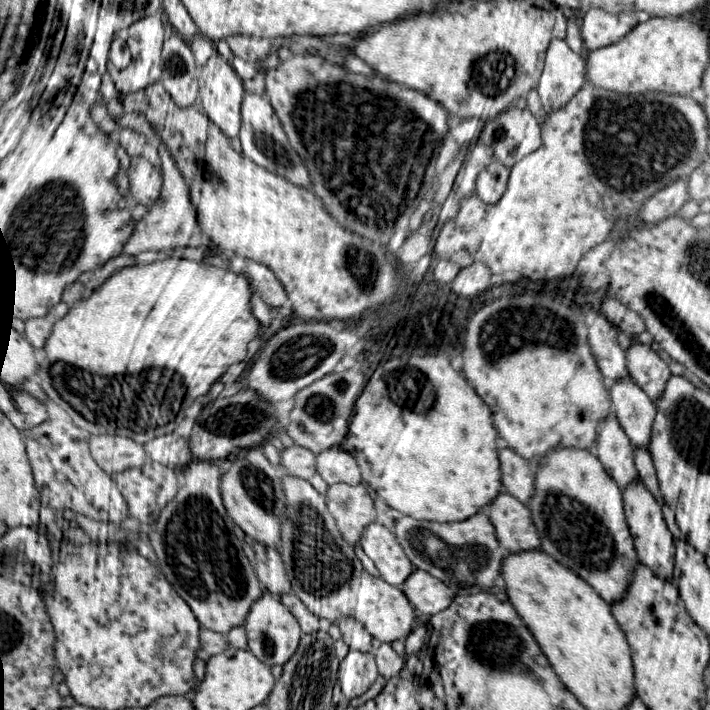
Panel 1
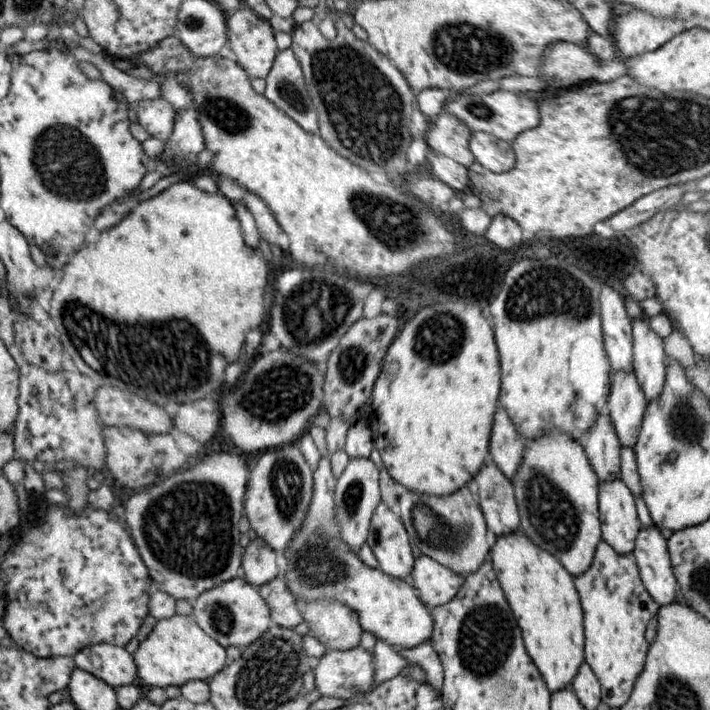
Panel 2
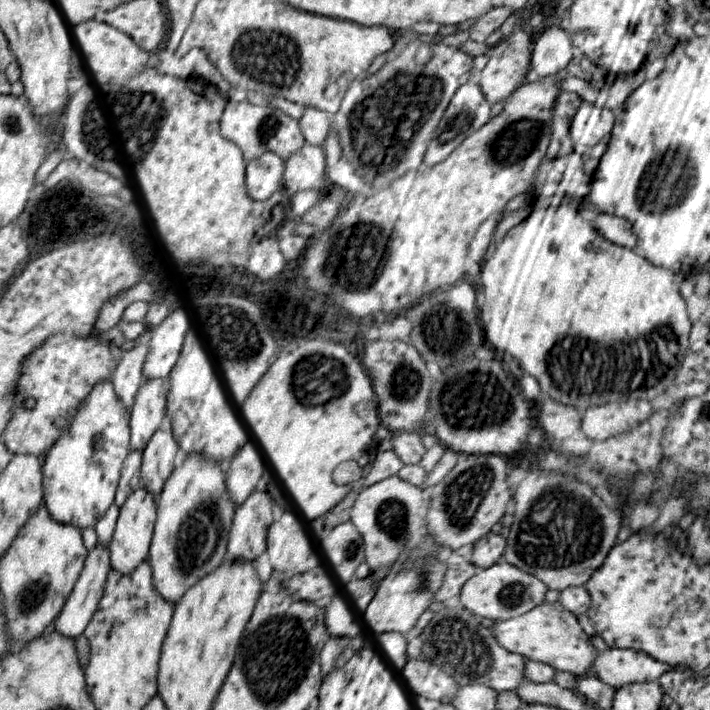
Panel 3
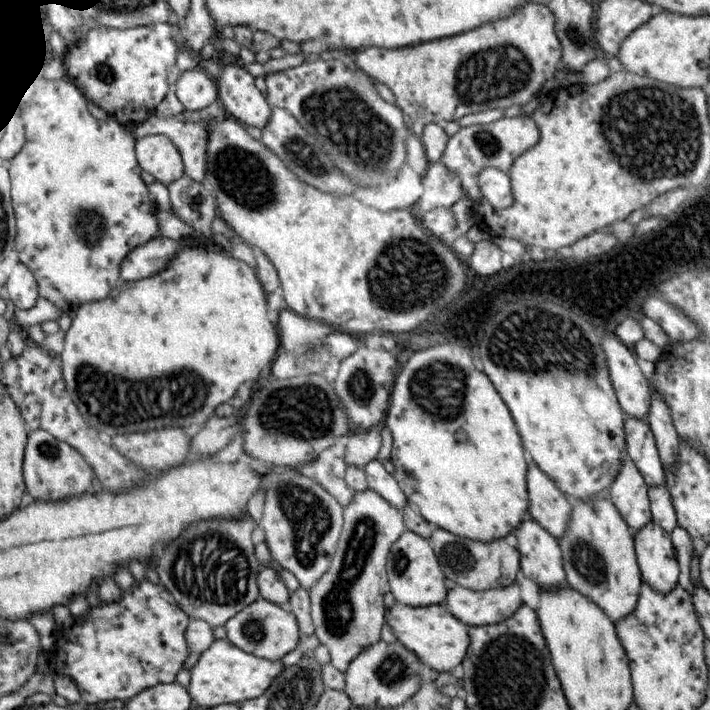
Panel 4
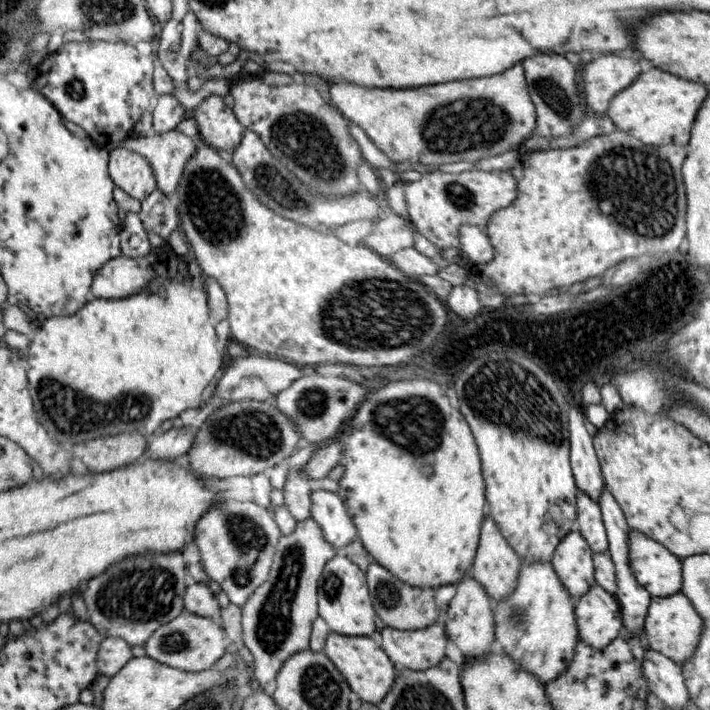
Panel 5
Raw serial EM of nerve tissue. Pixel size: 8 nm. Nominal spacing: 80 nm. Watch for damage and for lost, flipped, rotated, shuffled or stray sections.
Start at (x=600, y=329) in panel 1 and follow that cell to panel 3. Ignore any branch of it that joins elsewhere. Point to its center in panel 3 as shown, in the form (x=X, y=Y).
(x=169, y=336)

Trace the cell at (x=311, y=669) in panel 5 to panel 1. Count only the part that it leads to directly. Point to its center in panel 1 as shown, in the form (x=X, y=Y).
(x=357, y=673)

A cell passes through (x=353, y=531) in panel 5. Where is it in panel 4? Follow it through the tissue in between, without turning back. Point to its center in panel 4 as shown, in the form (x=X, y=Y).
(x=385, y=483)

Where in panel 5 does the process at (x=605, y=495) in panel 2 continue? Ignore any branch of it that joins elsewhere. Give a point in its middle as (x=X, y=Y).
(x=597, y=612)

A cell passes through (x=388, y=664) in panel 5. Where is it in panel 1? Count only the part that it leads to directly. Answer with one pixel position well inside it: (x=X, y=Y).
(x=323, y=569)

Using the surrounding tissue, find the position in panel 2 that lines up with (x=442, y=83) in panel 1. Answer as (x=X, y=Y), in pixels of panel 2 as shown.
(x=405, y=47)

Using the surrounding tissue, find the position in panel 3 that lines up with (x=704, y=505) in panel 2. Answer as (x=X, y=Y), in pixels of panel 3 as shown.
(x=55, y=497)

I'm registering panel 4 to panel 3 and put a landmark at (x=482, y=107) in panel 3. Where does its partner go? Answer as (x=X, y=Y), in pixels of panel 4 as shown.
(x=265, y=132)

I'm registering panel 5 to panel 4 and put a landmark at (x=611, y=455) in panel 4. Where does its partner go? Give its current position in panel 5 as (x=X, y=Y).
(x=559, y=511)

